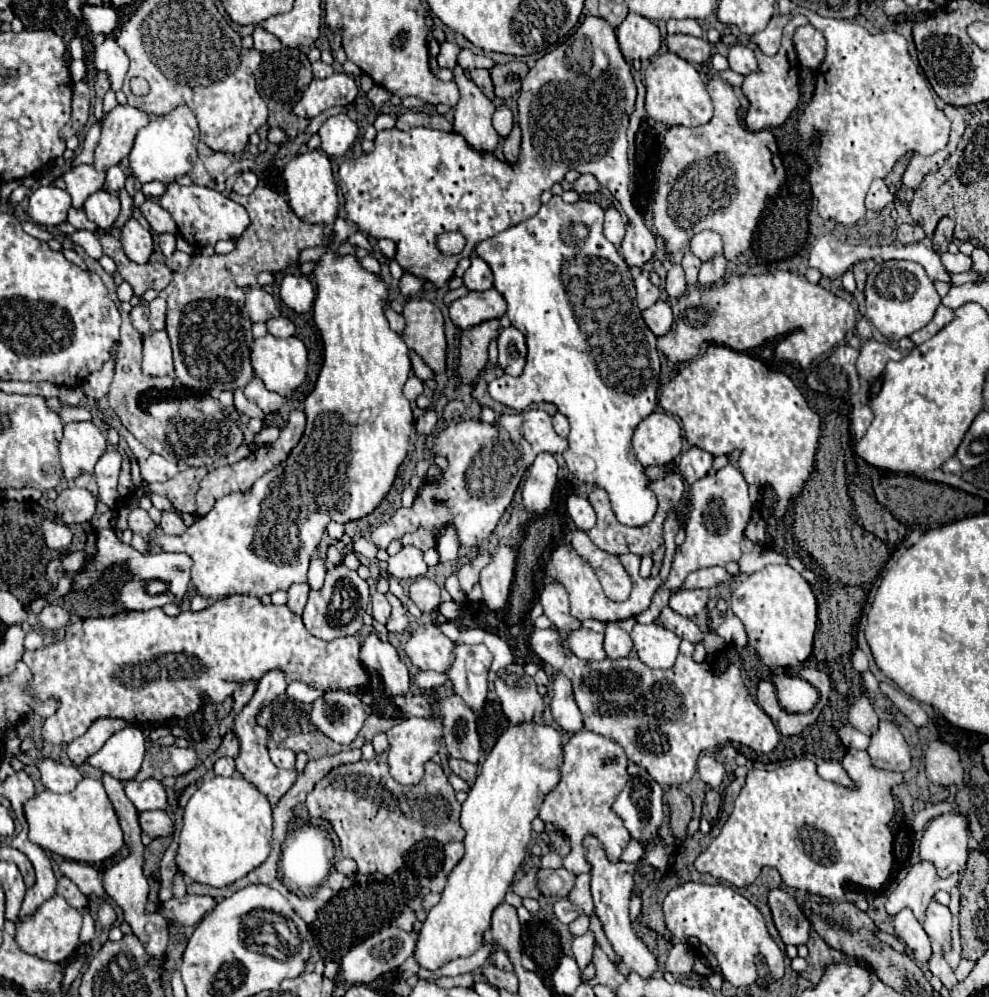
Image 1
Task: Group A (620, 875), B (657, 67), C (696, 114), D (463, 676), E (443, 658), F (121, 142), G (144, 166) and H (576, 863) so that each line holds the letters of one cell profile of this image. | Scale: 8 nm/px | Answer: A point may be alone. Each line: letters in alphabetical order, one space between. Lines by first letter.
A
B C
D
E
F
G
H

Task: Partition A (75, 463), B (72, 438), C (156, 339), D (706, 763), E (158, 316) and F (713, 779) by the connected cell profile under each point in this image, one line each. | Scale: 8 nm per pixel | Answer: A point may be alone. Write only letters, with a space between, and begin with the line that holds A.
A B
C
D F
E

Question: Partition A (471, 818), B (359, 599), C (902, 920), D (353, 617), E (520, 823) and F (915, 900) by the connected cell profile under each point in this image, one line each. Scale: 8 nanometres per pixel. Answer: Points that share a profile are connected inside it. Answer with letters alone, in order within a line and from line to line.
A E
B D
C
F

